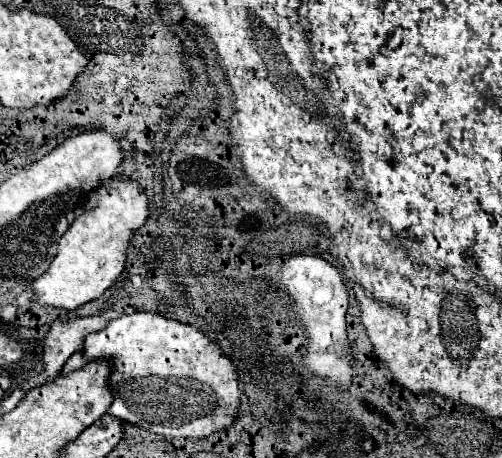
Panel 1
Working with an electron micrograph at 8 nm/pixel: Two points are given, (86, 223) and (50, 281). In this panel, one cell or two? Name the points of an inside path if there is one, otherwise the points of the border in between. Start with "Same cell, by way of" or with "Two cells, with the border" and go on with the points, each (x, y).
Same cell, by way of (87, 259)

